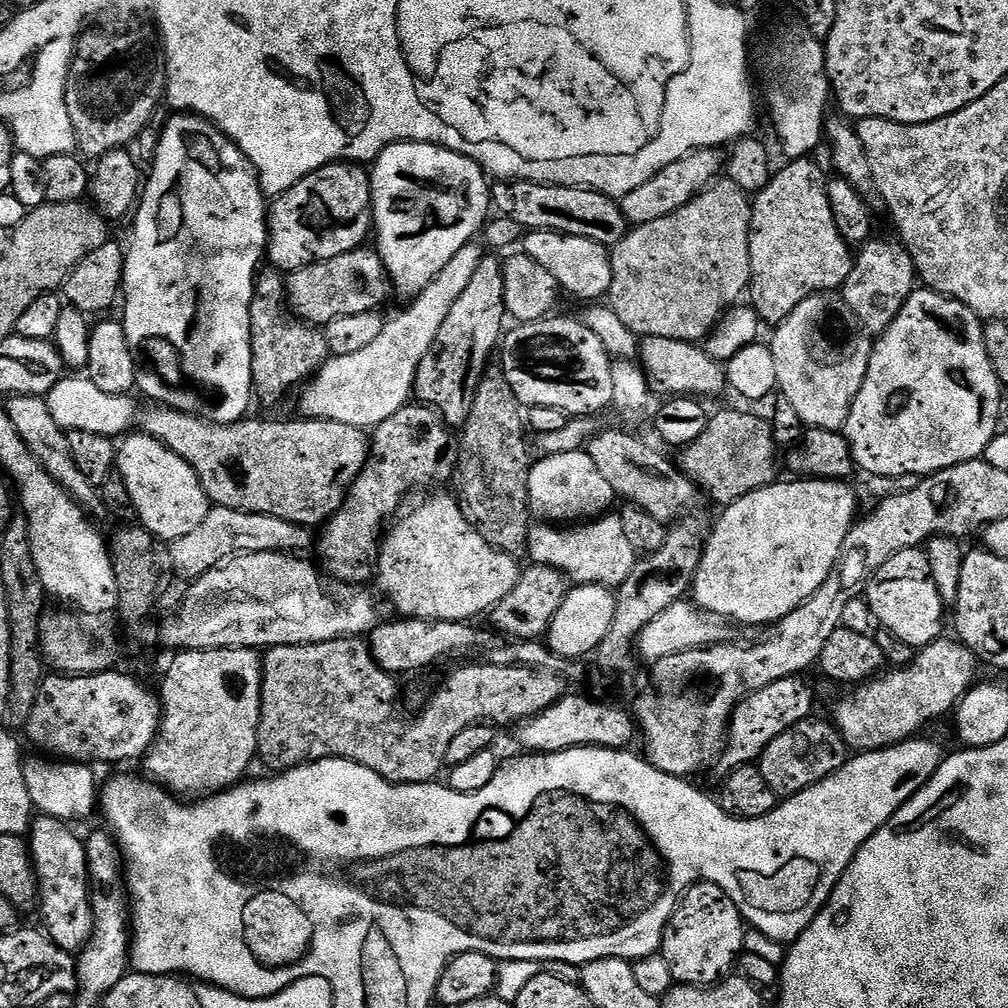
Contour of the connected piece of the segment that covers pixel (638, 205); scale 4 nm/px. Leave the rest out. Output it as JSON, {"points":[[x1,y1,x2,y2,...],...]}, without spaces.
{"points":[[702,148,684,160,672,164,669,168,664,168,653,180,622,198,624,215,633,225,639,226,654,222,658,218,666,218,680,208,684,208,702,192,717,183,716,175,720,172,720,155,722,152,719,148]]}

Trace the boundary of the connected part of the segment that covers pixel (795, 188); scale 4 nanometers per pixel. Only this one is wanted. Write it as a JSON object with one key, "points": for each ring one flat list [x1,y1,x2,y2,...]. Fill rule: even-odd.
{"points":[[796,158,784,169,777,171,771,183,763,192,759,193,754,200,754,211,752,214,752,274,754,277,754,291,751,293,751,303,754,305,757,314,759,314,761,321,765,325,779,326,783,320,787,319,789,315,798,306,802,306,802,302,806,302,808,298,818,294,819,292,835,292,843,289,844,285,848,283,850,274,852,273,852,266,854,263,854,252,847,240,838,230,838,222,836,215,832,209,832,203,828,197,828,185,830,183,829,177,824,177,824,172,815,164,815,159,812,158]]}

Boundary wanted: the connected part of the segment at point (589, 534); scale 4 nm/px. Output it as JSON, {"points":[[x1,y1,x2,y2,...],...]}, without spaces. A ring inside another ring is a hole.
{"points":[[605,514,591,522,580,522,575,526,544,526,548,528,533,527,529,537,527,549,532,552,532,560,537,564,545,564,557,568,576,584,606,584,609,586,622,586,628,581,638,563,638,549,628,537,628,528,619,515]]}

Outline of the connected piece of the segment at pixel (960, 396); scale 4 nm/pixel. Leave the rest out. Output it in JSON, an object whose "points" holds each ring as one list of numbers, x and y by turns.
{"points":[[927,286,917,287,913,291,911,298,902,306,896,321,873,343,870,367,868,367,868,373,862,382,862,390,858,392,858,398,854,400,848,421,845,422,842,429,844,437,848,439,856,467,861,473,864,471,869,472,872,476,916,476,912,478,923,478,932,476,935,472,958,466,962,462,979,460,992,447,993,438,1002,428,1000,411,1004,408,1005,389,990,362,990,354,986,352,984,325,985,321,977,316,974,310,970,310,970,306,966,306,954,298,944,296,940,292,933,292]]}

